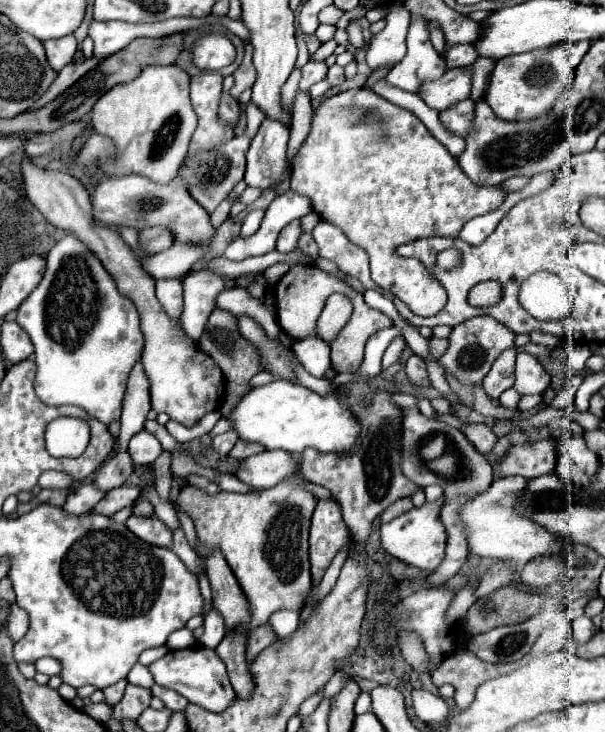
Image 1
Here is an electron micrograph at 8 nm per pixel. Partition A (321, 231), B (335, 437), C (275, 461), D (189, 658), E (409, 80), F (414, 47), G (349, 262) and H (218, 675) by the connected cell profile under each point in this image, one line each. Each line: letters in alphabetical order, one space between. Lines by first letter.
A G
B
C
D H
E F

